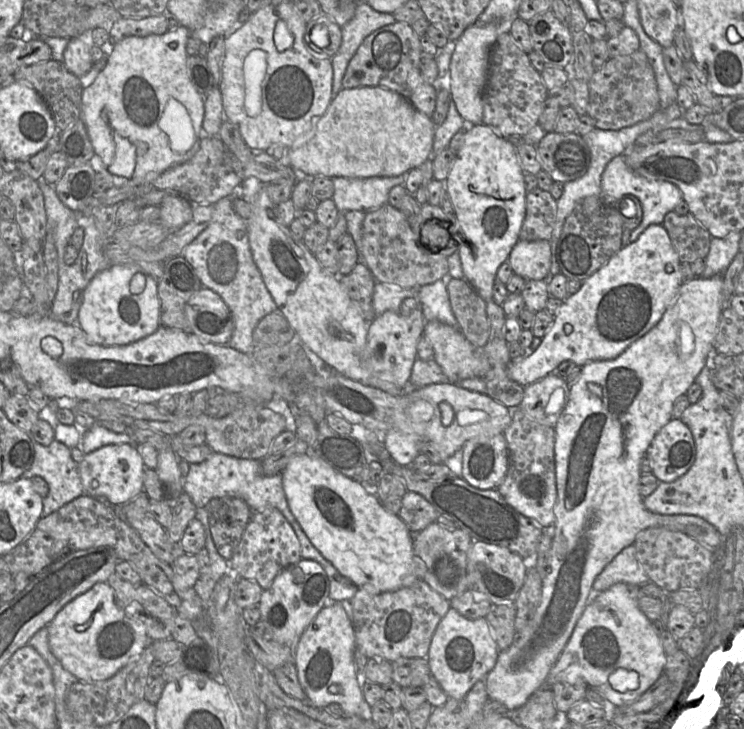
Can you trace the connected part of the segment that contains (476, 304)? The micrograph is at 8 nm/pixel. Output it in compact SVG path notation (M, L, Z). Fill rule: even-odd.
M447 277L452 312L464 337L476 347L484 347L490 333L486 302L464 278Z

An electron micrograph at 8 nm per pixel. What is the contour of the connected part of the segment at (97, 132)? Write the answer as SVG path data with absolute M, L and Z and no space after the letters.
M182 25L168 30L162 35L149 35L146 37L130 36L113 45L113 50L108 56L107 64L98 74L97 78L82 91L80 118L84 122L92 144L94 154L97 155L103 165L106 180L114 187L138 186L149 184L158 174L190 160L199 148L200 139L206 135L203 131L204 97L199 94L190 81L186 70L186 43L190 31Z

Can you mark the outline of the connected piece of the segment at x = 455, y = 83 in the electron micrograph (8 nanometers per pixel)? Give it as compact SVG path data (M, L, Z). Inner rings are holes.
M473 24L455 41L449 66L449 91L458 113L468 125L483 124L482 97L488 79L490 50L502 32L509 32L509 24Z

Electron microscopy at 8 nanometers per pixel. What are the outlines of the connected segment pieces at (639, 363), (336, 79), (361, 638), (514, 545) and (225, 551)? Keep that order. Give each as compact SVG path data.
M716 275L711 278L699 277L683 283L672 304L666 309L659 322L648 333L634 341L615 359L592 361L582 366L579 379L570 387L568 403L555 427L554 449L557 501L555 505L554 537L548 558L547 575L543 579L540 606L537 609L531 625L516 634L514 643L508 649L500 651L494 669L487 675L486 688L488 697L491 700L502 703L507 709L518 710L523 707L531 696L547 682L552 669L568 645L575 627L588 605L589 596L593 593L594 582L623 549L634 544L640 532L652 527L662 527L671 531L678 531L693 538L711 552L716 552L724 544L724 537L702 518L691 515L660 515L650 512L645 508L643 499L639 493L639 479L641 476L640 463L642 459L645 458L647 448L659 431L672 419L674 404L680 396L686 395L689 387L696 382L696 378L706 366L710 351L714 349L714 341L722 310L724 309L723 282L723 276Z
M366 2L358 5L351 20L341 27L342 42L338 51L331 57L333 96L343 89L342 80L346 68L363 40L375 30L395 22L390 13L375 11Z
M423 579L394 591L370 593L359 590L349 602L356 645L368 658L381 657L391 662L399 658L427 658L433 634L451 608L450 600L433 590Z
M393 462L392 470L406 485L430 502L441 518L447 518L465 531L473 542L484 542L505 547L527 562L535 557L543 528L511 507L497 489L479 489L471 486L463 477L446 480L422 480L414 475L411 466Z
M240 497L219 498L220 502L209 514L209 526L220 555L229 560L234 554L252 517L249 505Z

